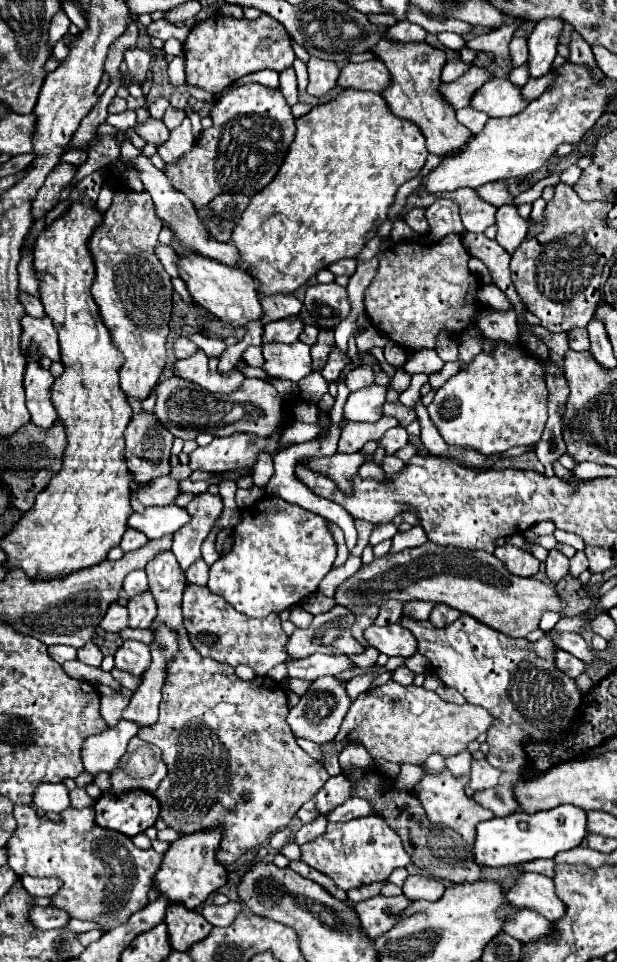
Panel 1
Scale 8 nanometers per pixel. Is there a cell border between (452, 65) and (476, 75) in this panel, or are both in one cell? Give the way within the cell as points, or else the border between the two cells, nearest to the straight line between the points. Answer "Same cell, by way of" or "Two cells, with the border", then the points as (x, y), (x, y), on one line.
Two cells, with the border (442, 83), (448, 85), (452, 84), (455, 80), (457, 80), (457, 78), (463, 76), (463, 74), (469, 69), (469, 66), (471, 64)

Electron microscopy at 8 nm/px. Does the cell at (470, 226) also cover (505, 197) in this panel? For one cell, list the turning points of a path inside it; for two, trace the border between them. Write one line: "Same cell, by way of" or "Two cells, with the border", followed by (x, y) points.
Two cells, with the border (476, 189), (477, 194), (479, 194), (479, 196), (481, 196), (483, 200), (486, 200), (487, 202), (489, 202), (489, 204), (496, 206), (498, 209)

